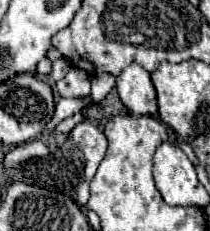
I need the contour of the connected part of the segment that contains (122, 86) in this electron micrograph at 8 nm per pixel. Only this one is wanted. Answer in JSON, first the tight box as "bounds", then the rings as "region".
{"bounds":[117,64,157,116],"region":[[[129,64],[117,76],[117,90],[119,90],[121,102],[129,108],[129,112],[157,116],[155,88],[149,78],[149,72],[143,70],[141,66]]]}

